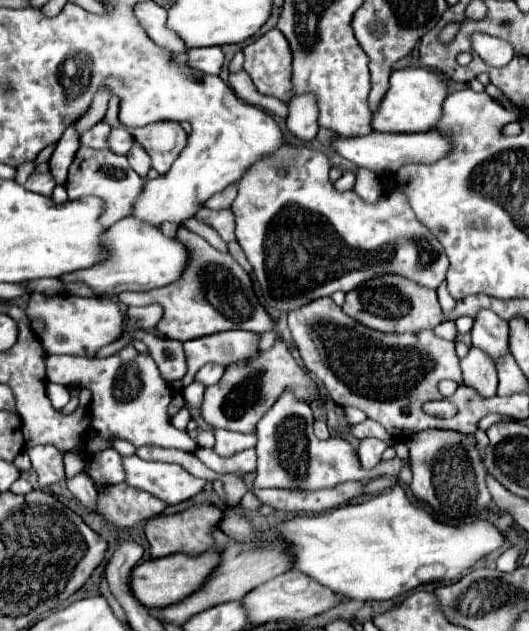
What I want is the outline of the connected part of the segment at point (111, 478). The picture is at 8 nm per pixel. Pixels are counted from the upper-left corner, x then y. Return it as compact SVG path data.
M108 448L94 458L88 458L86 472L92 476L94 482L116 484L116 482L126 480L126 472L124 472L124 466L122 466L122 456L114 448Z

